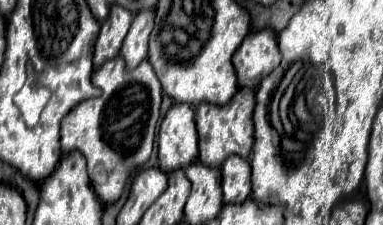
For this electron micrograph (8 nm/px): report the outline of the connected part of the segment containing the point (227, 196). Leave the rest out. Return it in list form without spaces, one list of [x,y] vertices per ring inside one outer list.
[[[229,155],[221,165],[223,173],[223,201],[243,203],[251,195],[251,165],[249,159]]]

